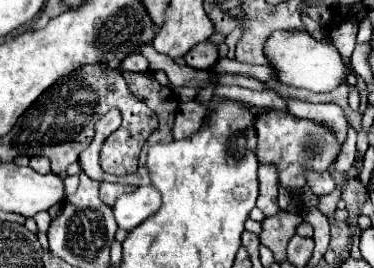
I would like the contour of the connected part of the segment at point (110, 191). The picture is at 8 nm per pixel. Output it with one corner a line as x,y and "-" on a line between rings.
103,182
103,184
101,184
101,190
99,190
99,196
101,196
101,200
103,200
107,206
113,206
115,200
117,200
121,194
127,194
127,192
133,192
133,190
135,190
133,186

